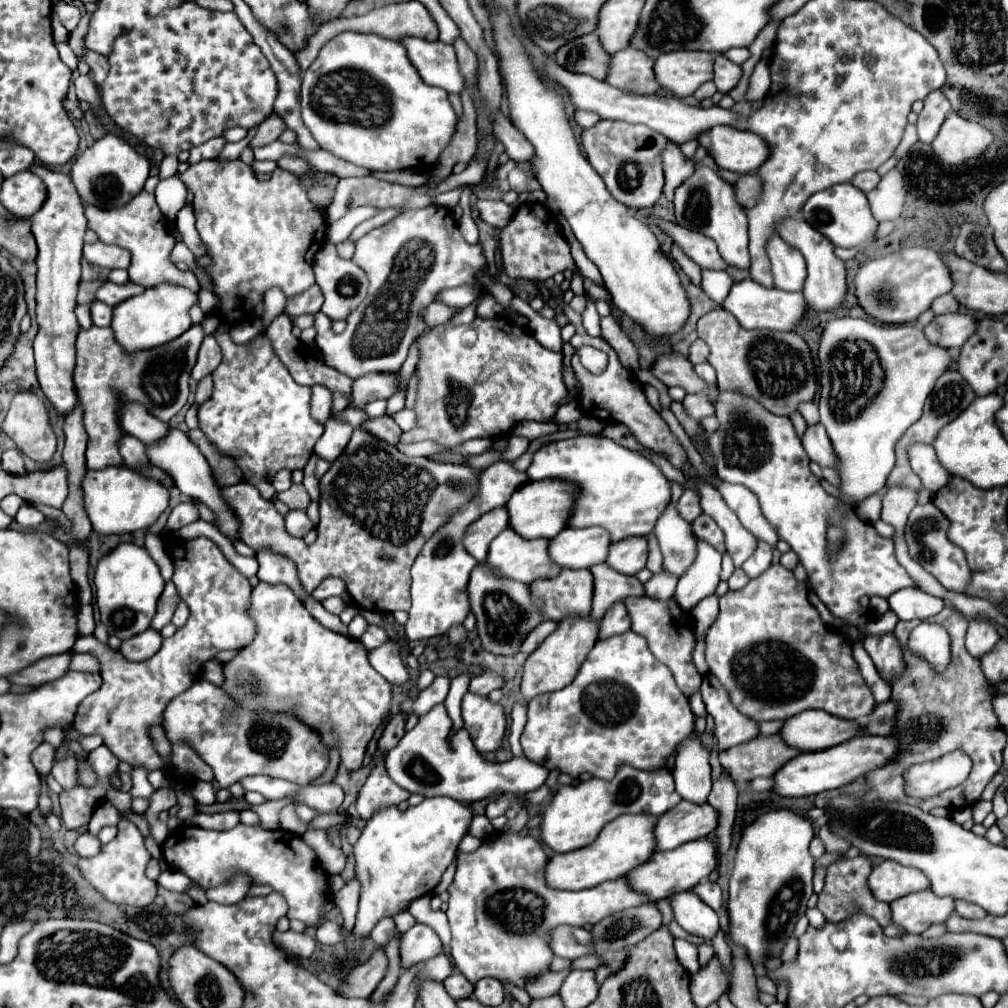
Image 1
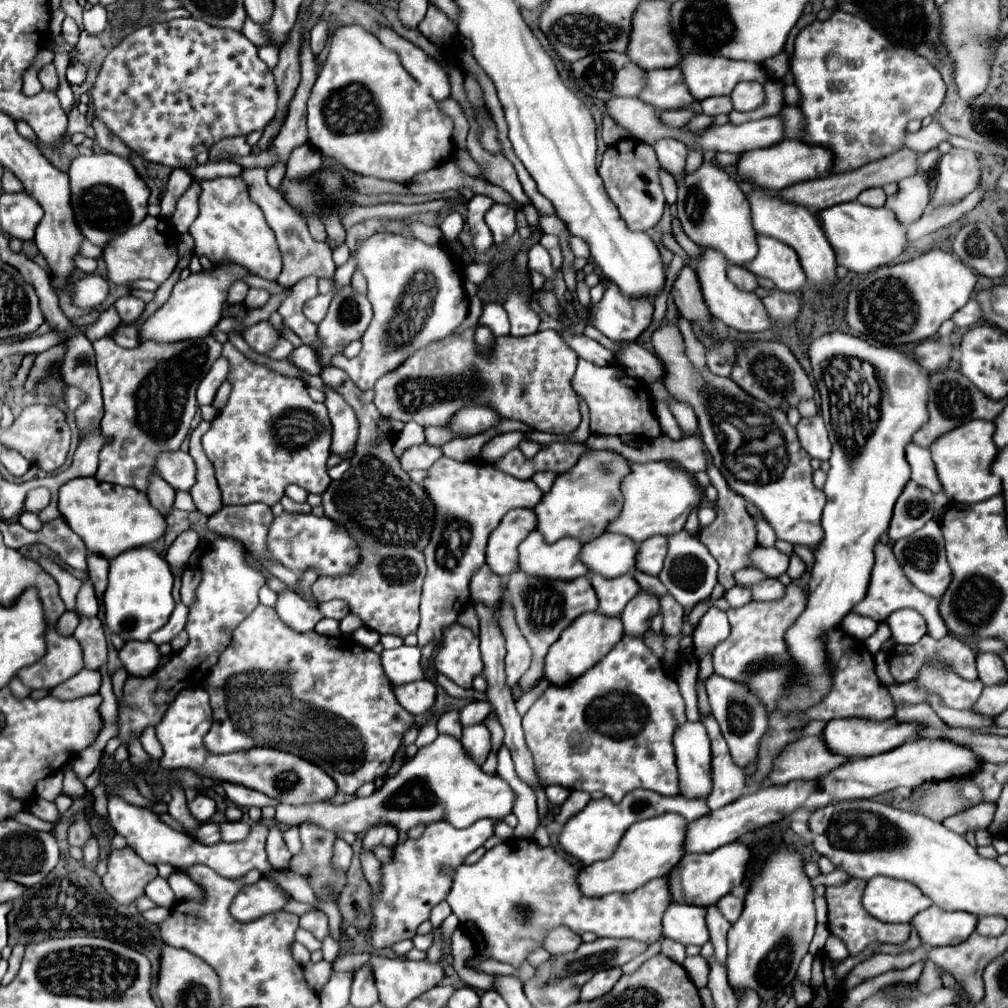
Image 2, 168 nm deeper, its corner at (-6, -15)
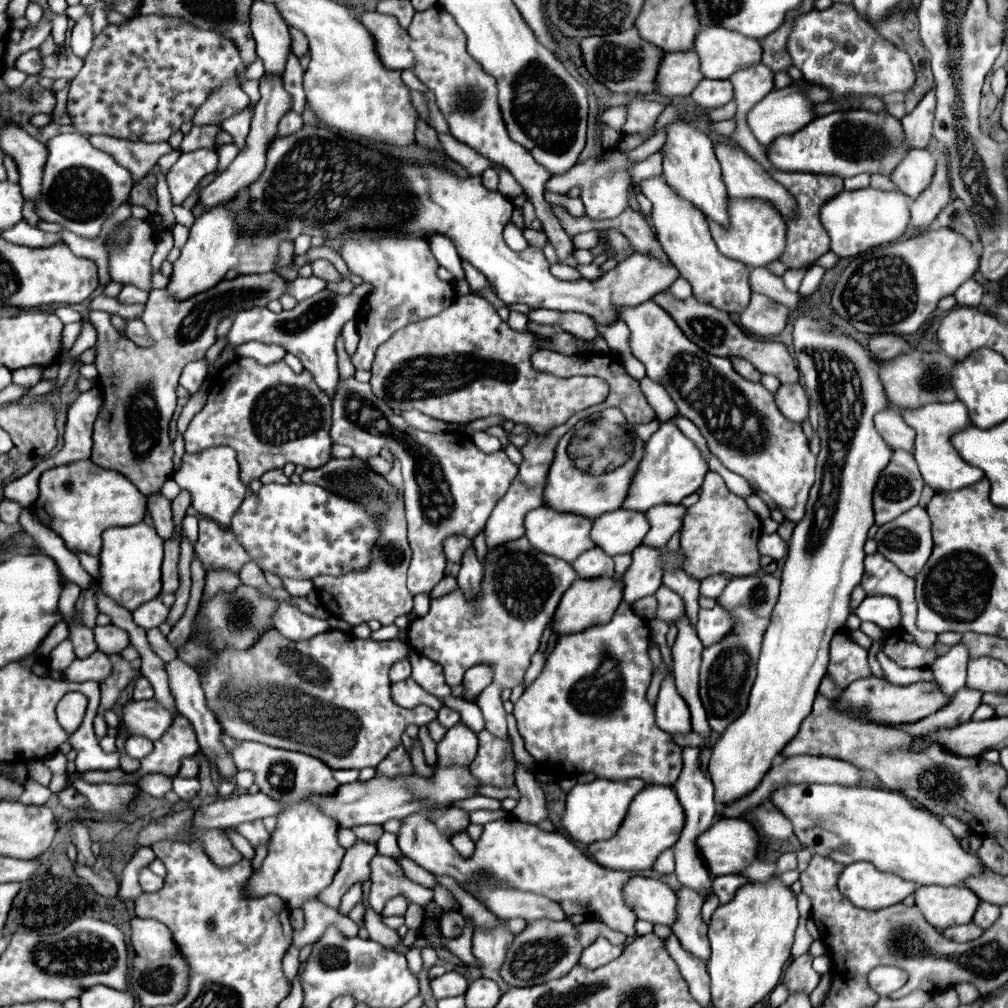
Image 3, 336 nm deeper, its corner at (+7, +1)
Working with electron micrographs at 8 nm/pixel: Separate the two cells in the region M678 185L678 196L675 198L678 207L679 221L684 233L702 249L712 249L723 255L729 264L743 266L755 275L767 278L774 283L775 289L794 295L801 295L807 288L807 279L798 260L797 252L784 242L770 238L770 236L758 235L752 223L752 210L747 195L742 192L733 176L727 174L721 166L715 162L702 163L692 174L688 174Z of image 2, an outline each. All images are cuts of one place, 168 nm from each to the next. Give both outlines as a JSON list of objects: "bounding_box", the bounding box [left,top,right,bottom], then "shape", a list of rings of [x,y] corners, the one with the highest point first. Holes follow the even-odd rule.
[{"bounding_box":[675,162,758,266],"shape":[[[715,162],[702,163],[678,185],[675,198],[679,221],[684,233],[702,249],[712,249],[723,255],[729,264],[743,266],[758,254],[758,233],[752,223],[752,210],[747,195],[733,176]]]},{"bounding_box":[745,235,807,295],"shape":[[[758,235],[758,254],[755,260],[745,264],[745,268],[755,275],[767,278],[774,283],[775,289],[794,295],[801,295],[807,288],[807,279],[798,260],[797,252],[784,242],[770,238],[770,236]]]}]

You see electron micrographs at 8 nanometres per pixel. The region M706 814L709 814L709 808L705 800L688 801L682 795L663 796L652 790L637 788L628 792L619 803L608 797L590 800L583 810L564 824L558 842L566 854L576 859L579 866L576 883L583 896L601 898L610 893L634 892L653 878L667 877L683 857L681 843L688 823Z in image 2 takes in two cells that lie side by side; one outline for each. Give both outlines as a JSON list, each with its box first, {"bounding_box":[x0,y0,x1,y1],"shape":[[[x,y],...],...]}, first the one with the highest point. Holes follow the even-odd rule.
[{"bounding_box":[558,788,709,866],"shape":[[[637,788],[628,792],[619,803],[612,802],[608,797],[590,800],[583,810],[574,814],[564,824],[558,842],[560,848],[566,854],[570,854],[572,858],[576,859],[578,866],[589,866],[593,862],[610,858],[616,847],[618,847],[620,839],[628,831],[628,827],[635,824],[635,822],[649,820],[652,817],[669,813],[679,815],[690,823],[696,820],[697,817],[709,814],[709,808],[705,800],[688,801],[682,795],[663,796],[663,794],[657,794],[652,790]]]},{"bounding_box":[576,813,688,898],"shape":[[[672,813],[635,822],[628,827],[610,858],[579,866],[576,878],[579,891],[588,898],[601,898],[610,893],[634,892],[653,878],[667,877],[683,857],[681,843],[687,827],[688,822],[684,818]]]}]

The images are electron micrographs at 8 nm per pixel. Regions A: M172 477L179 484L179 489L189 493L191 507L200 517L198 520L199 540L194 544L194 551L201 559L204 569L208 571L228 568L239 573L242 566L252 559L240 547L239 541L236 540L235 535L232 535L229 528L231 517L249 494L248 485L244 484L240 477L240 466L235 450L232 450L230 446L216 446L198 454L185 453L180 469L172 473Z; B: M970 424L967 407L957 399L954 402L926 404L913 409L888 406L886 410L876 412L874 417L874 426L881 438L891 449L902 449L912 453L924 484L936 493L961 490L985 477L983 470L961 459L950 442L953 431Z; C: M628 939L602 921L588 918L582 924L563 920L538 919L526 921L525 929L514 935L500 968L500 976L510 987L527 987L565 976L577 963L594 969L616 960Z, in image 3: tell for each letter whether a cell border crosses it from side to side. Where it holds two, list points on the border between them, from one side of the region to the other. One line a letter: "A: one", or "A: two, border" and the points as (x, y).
A: two, border (200, 517), (205, 516), (228, 528)
B: two, border (898, 409), (899, 415), (915, 433), (912, 452)
C: two, border (623, 945), (615, 944), (605, 936), (599, 935), (579, 955), (580, 962)

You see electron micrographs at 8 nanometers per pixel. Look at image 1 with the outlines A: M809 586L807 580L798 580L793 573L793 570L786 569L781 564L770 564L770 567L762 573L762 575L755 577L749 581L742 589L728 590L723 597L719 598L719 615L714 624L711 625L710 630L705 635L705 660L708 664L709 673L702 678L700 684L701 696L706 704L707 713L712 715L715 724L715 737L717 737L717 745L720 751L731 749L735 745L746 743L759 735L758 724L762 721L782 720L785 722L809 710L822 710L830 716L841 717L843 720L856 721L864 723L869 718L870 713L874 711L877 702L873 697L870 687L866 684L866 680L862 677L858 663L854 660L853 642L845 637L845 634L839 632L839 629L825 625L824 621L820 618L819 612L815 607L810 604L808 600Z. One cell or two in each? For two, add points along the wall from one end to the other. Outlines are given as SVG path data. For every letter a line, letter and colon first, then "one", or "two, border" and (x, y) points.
A: two, border (709, 673), (726, 689), (733, 705), (740, 712), (758, 723)

